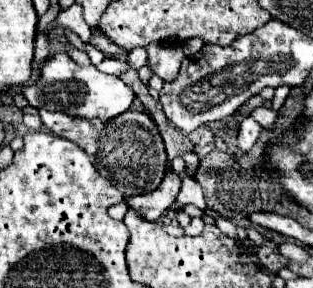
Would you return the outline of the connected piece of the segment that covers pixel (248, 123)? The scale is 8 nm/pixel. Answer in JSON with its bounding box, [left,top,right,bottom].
[237,115,261,151]

